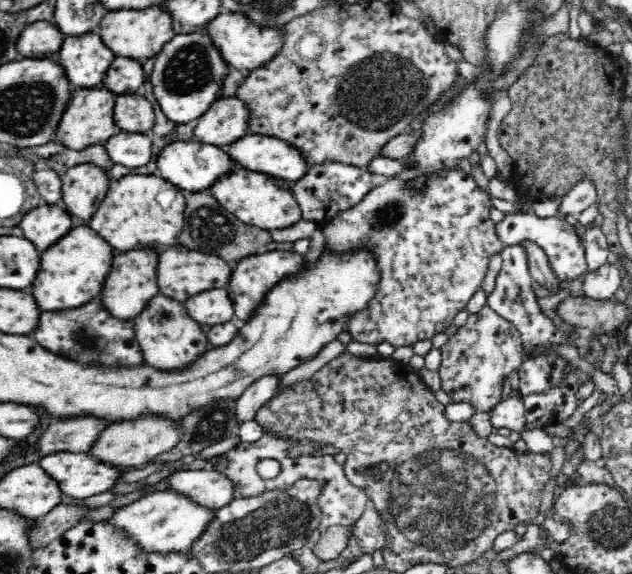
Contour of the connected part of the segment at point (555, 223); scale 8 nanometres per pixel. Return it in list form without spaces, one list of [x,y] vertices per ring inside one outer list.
[[[532,212],[522,215],[506,214],[502,221],[496,223],[496,227],[498,236],[508,246],[519,245],[519,241],[524,238],[538,244],[543,253],[547,255],[547,265],[550,266],[553,277],[560,283],[578,279],[590,272],[588,260],[586,260],[584,239],[582,239],[582,235],[578,235],[574,225],[566,222],[565,218],[560,218],[558,215],[538,217]]]

